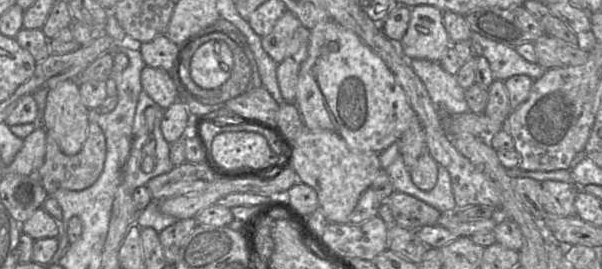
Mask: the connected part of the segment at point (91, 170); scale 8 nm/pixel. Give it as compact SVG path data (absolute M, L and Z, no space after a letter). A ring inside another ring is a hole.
M90 121L88 125L87 138L79 153L66 155L56 144L50 132L46 132L46 152L43 165L29 174L29 176L40 182L49 194L57 190L80 191L92 186L100 177L105 163L107 146L106 138L96 121Z

